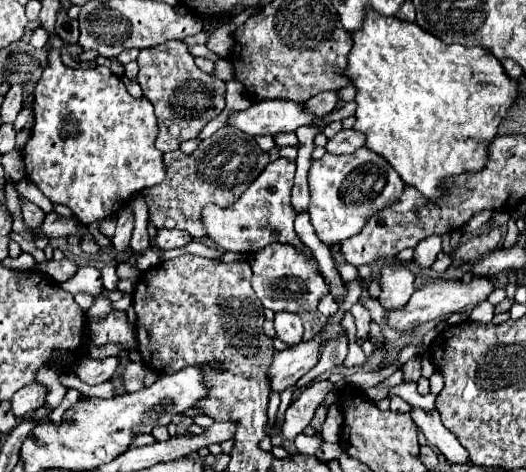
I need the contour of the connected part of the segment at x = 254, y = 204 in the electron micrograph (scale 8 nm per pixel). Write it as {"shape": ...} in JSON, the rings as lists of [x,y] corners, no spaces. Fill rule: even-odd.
{"shape":[[[276,159],[272,161],[260,177],[240,195],[240,199],[230,207],[230,209],[206,209],[204,211],[204,227],[208,229],[208,239],[216,243],[216,247],[232,253],[256,253],[258,249],[264,249],[270,243],[288,243],[302,251],[306,259],[314,259],[314,253],[302,245],[294,231],[294,219],[296,211],[290,205],[290,191],[294,183],[294,171],[296,165],[286,161],[286,159]],[[214,217],[220,217],[220,221]]]}

